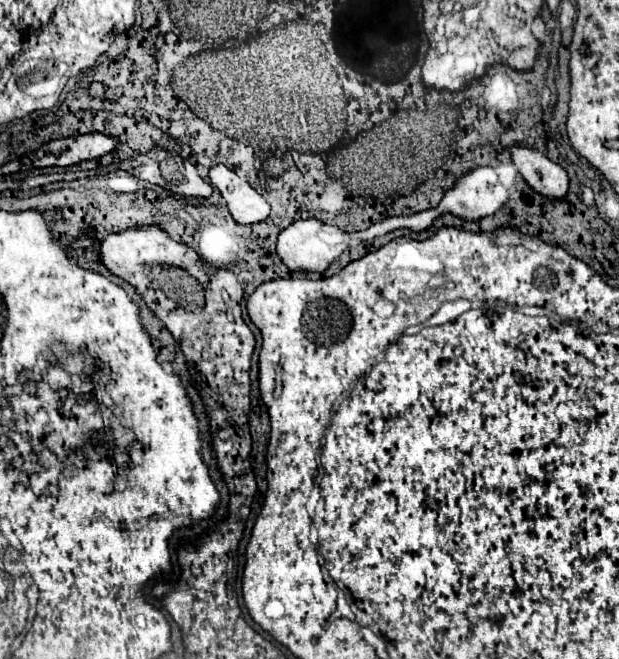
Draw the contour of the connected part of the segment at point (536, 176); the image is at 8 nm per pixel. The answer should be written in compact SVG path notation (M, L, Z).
M512 146L512 162L522 178L546 198L564 198L568 192L568 174L542 152L526 146Z

